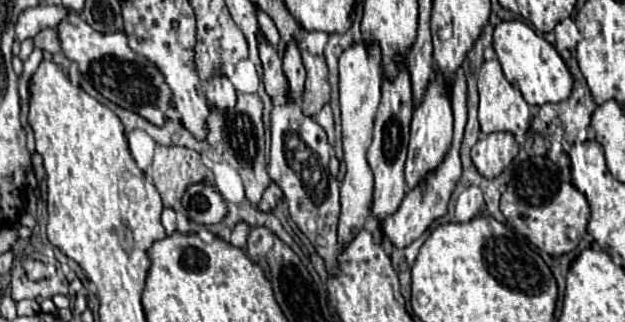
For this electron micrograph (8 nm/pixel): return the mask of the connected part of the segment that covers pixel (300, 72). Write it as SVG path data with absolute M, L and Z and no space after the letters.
M288 42L282 62L284 62L284 74L288 76L288 82L290 82L290 96L294 100L300 100L302 88L304 88L304 66L302 66L300 48L296 42Z

